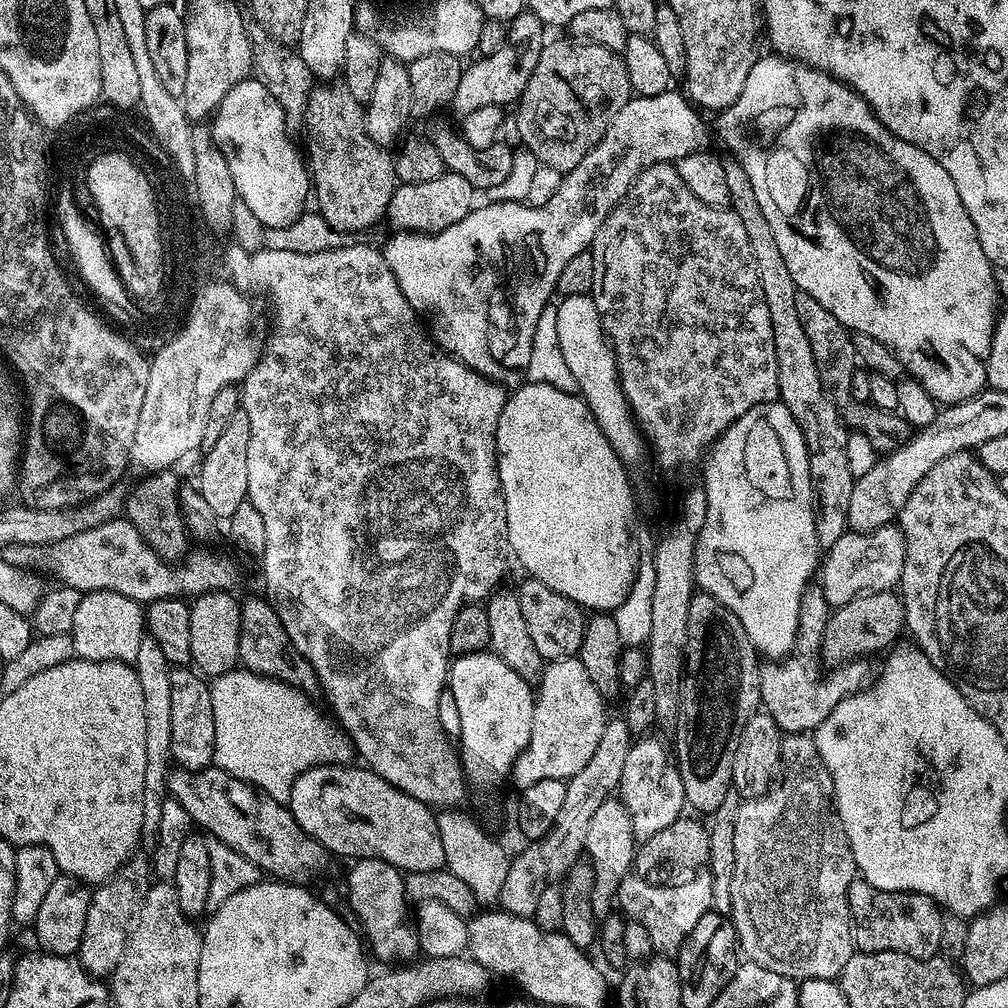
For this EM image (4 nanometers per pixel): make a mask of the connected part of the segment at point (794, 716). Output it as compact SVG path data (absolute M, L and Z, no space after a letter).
M809 583L800 603L796 645L779 662L765 663L760 669L760 702L781 733L811 733L828 717L830 710L838 706L838 702L867 688L874 679L874 668L872 672L869 661L864 658L833 667L825 676L820 673L820 635L826 630L829 615L830 609L819 583Z

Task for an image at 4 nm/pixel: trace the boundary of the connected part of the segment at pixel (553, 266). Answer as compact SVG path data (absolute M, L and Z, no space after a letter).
M669 90L653 96L633 95L632 99L626 102L626 106L622 106L622 110L618 110L618 114L614 114L614 122L610 122L610 126L605 130L604 136L589 150L586 158L582 158L582 162L578 162L578 166L574 166L574 170L564 173L562 182L558 186L558 191L555 192L554 198L550 198L550 202L546 202L546 206L535 208L527 204L527 202L519 200L484 202L473 208L470 214L466 214L466 218L462 218L462 222L454 222L454 226L446 226L446 230L441 232L425 234L422 232L397 231L392 234L396 236L390 237L388 245L383 245L382 248L384 261L390 266L394 278L408 302L409 309L413 313L415 311L421 312L428 319L428 324L432 327L430 335L436 341L438 347L443 348L455 360L462 361L466 367L472 368L478 374L482 374L487 380L504 385L505 389L515 390L525 383L526 369L530 362L530 346L534 346L534 326L538 326L538 318L542 318L542 310L549 307L551 300L548 299L554 296L556 292L558 274L562 274L562 269L566 267L566 262L570 262L570 258L574 258L574 254L582 254L591 249L592 239L598 234L602 222L606 222L606 218L616 209L620 199L632 189L632 183L639 178L640 171L643 168L649 168L651 164L675 162L686 158L686 154L694 154L709 147L708 128L704 125L703 118L696 116L697 109L681 93L680 96L676 93L676 90Z

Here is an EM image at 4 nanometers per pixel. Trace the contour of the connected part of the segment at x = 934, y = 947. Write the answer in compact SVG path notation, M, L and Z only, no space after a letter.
M863 878L852 881L848 891L854 944L861 952L901 952L928 960L940 952L944 912L935 900L917 892L891 892L870 886Z

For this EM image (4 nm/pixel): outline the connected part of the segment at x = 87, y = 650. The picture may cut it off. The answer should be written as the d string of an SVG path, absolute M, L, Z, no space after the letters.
M114 590L83 593L70 633L77 657L81 660L121 660L123 664L133 665L138 658L138 648L146 637L144 613L145 609L137 600Z

